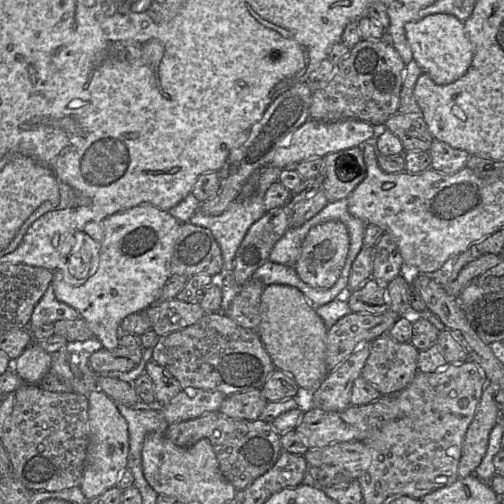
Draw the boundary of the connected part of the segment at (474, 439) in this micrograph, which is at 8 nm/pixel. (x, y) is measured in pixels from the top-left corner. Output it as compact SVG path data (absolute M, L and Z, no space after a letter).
M488 382L462 443L459 478L474 474L487 451L490 432L500 419L495 394L496 385Z

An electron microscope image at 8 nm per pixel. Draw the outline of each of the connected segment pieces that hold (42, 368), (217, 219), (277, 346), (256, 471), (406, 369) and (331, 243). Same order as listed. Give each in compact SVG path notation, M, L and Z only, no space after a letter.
M32 339L21 355L15 359L15 369L25 384L38 384L50 371L52 357L37 345Z
M267 165L259 171L257 190L254 194L245 199L235 199L220 215L212 216L205 213L199 208L190 218L189 223L198 227L208 229L218 243L223 259L223 269L220 273L220 277L223 277L226 272L232 272L236 251L243 241L247 231L257 220L263 217L266 213L264 207L265 193L273 183L279 182L281 171L282 169L280 168Z
M268 285L262 293L260 316L258 334L274 367L290 375L299 387L315 393L329 373L325 363L328 329L312 302L296 287Z
M219 411L204 414L192 420L170 424L165 436L180 447L190 447L203 438L208 439L217 457L222 475L237 491L244 490L271 469L282 451L280 434L271 423L230 418Z
M385 333L370 343L370 353L360 376L381 395L395 395L417 374L418 353L411 342L397 342Z
M331 220L313 226L307 233L294 269L299 278L314 289L331 288L341 275L350 248L347 227L340 221Z

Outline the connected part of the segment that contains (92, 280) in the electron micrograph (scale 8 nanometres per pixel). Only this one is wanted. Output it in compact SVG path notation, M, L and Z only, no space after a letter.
M139 205L102 222L89 222L72 237L64 264L53 272L57 299L75 308L107 350L119 346L120 324L128 315L156 303L171 276L171 260L181 223L168 211Z

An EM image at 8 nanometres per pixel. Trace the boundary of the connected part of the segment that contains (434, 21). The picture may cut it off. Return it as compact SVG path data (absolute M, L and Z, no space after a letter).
M444 13L432 14L418 21L408 22L404 28L413 60L436 84L451 84L467 72L473 51L464 29L464 22L457 17Z

